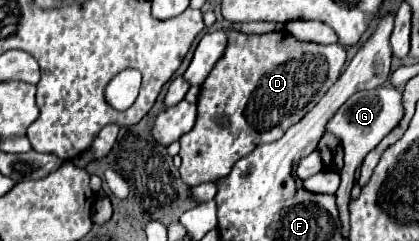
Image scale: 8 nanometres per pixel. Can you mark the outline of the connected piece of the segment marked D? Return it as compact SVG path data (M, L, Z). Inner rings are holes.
M232 23L224 27L224 33L228 33L228 49L224 51L224 57L216 61L212 73L206 77L200 89L196 125L192 127L190 133L180 137L180 145L182 145L180 147L180 157L182 157L180 177L188 187L194 187L206 181L216 181L228 175L234 163L250 155L260 143L272 143L278 137L282 137L286 129L294 125L296 121L300 121L320 101L320 97L336 83L346 63L346 51L338 43L316 45L312 41L298 41L286 31L246 35L242 31L236 31Z

